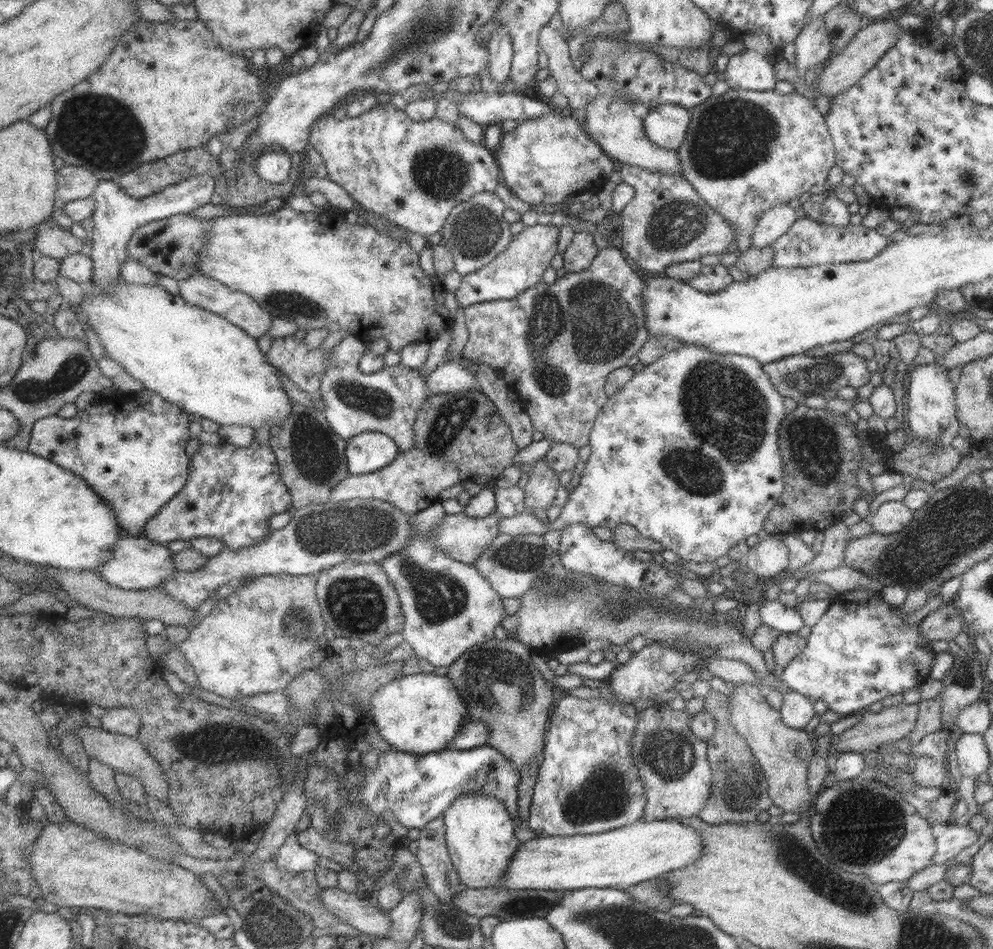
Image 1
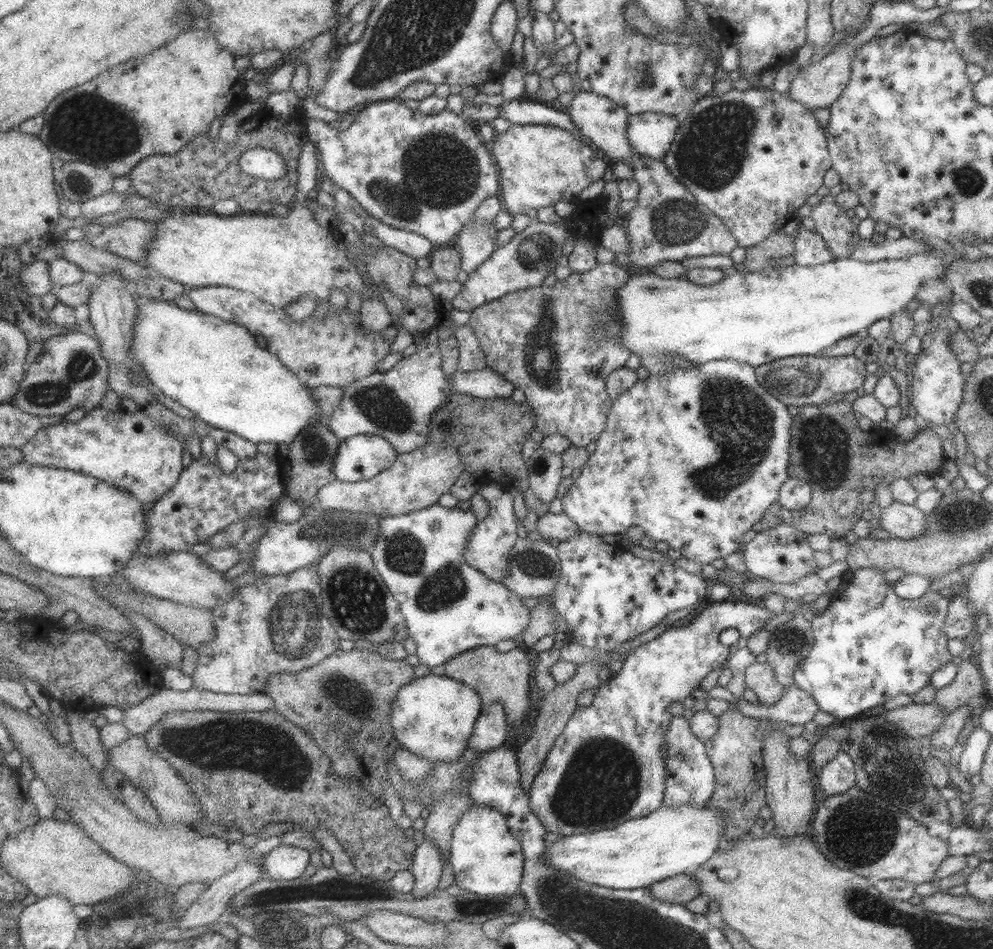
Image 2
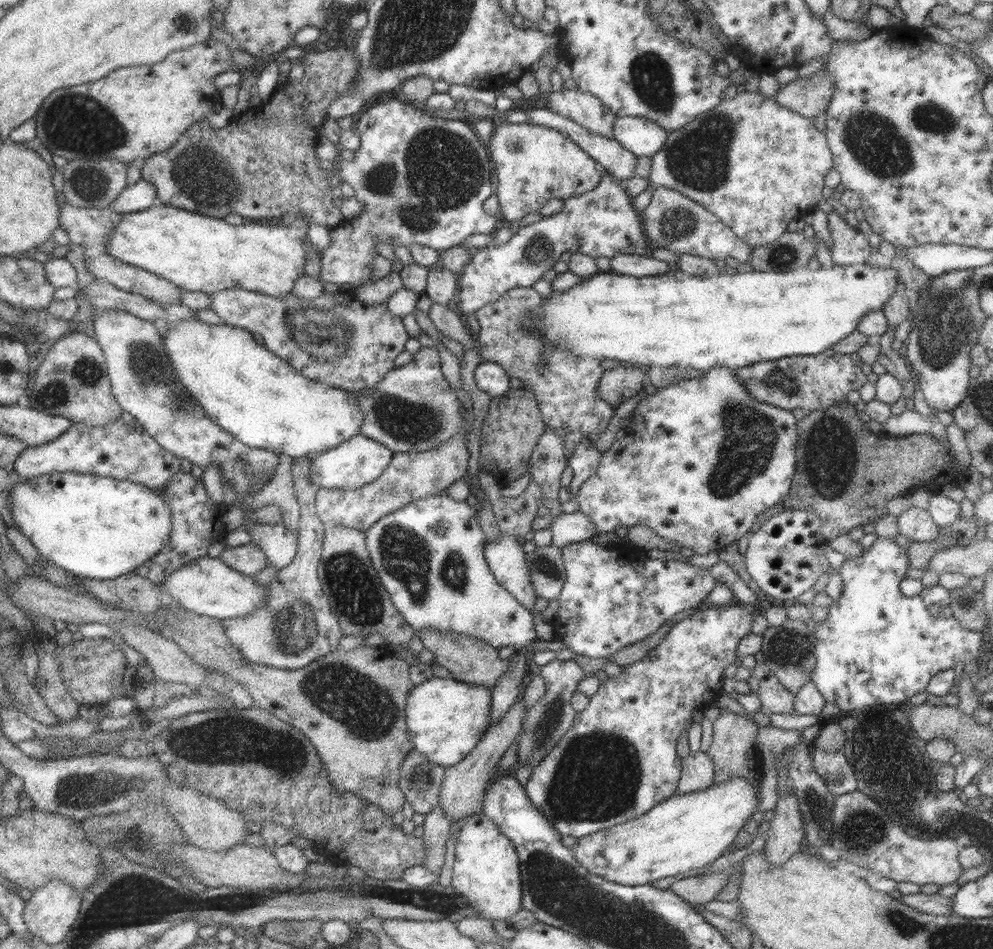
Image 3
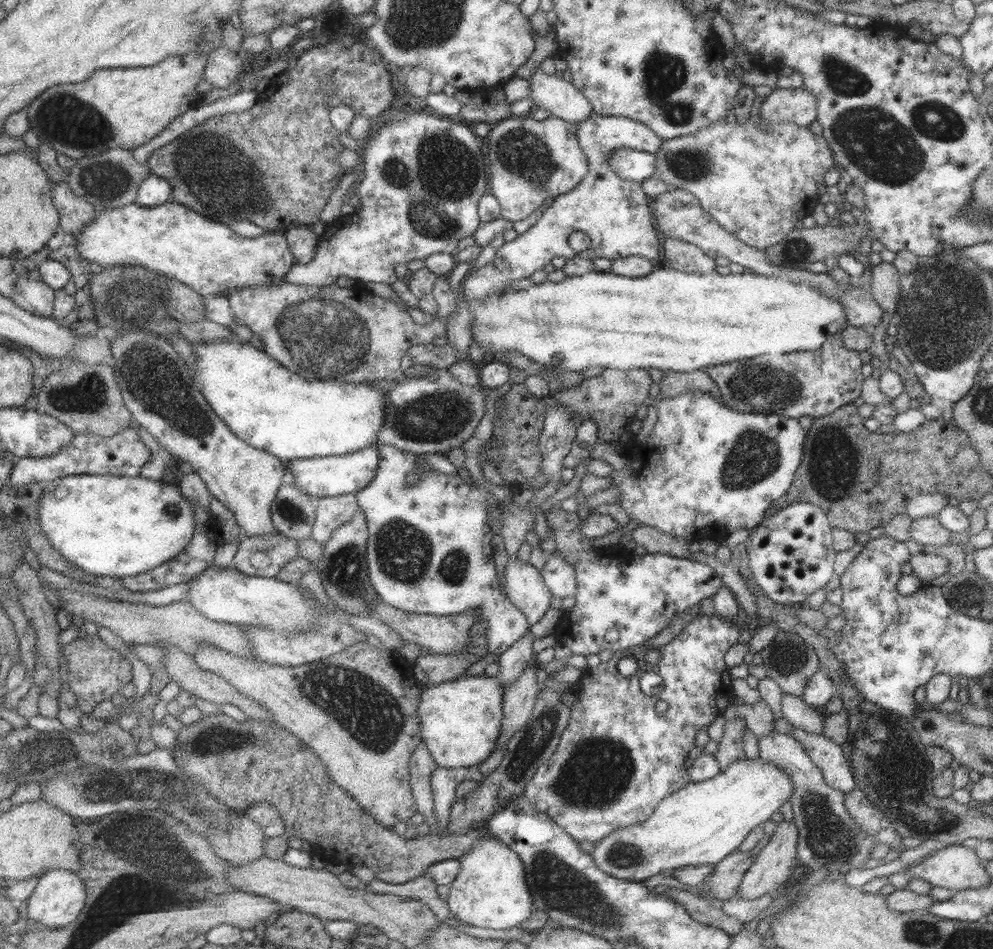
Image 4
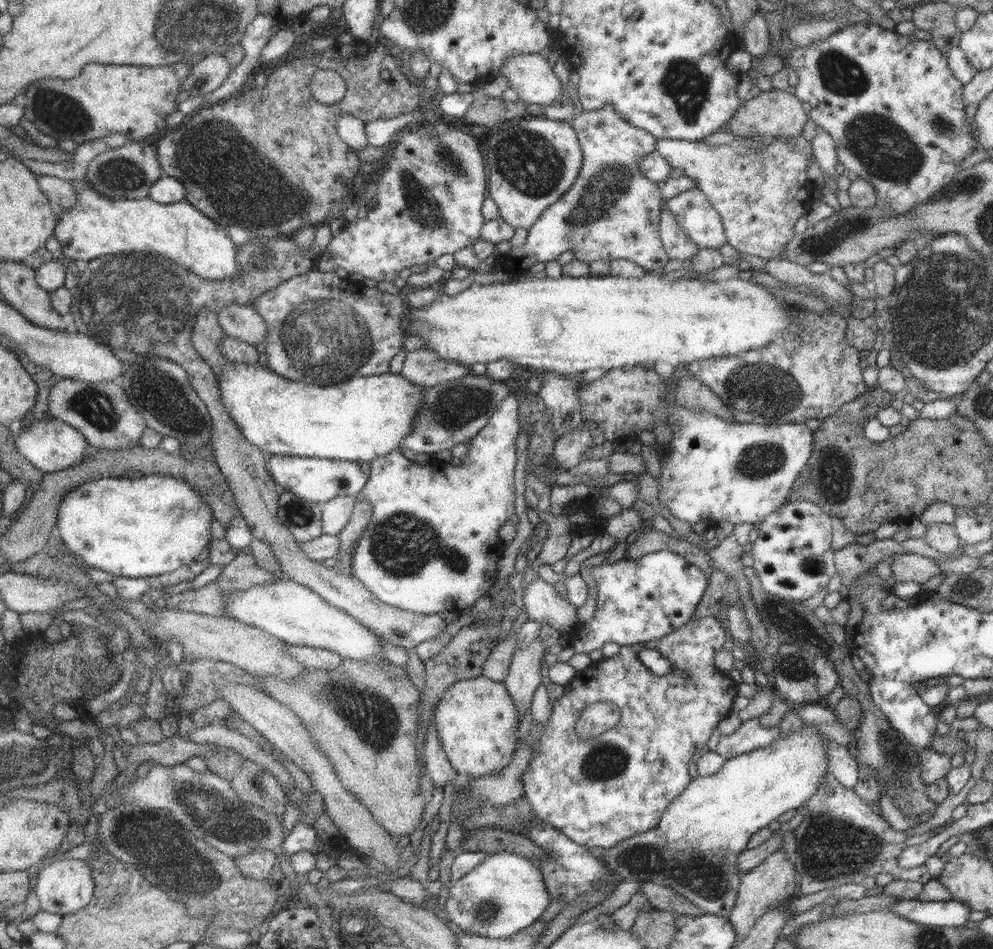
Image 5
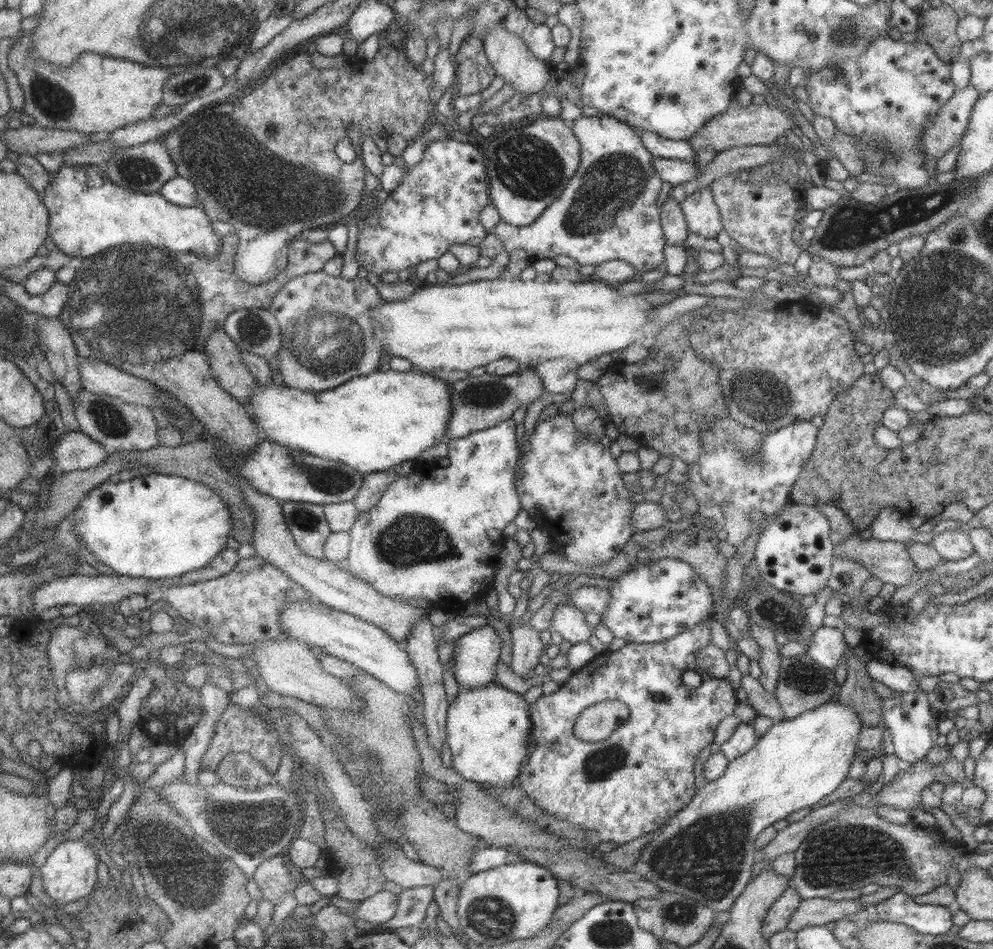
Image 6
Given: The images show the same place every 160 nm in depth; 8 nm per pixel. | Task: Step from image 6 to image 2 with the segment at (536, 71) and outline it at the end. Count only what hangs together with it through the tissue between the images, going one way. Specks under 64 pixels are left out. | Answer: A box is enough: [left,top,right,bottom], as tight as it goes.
[567,90,635,162]

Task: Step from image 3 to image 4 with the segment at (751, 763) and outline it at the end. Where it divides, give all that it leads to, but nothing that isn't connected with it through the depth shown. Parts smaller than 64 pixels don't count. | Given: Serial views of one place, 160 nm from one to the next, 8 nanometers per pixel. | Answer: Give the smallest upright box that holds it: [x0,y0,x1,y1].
[713,717,745,770]

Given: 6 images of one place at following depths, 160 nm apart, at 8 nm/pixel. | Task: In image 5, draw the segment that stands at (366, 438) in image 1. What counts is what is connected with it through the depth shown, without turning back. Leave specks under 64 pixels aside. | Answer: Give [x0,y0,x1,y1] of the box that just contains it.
[267,453,370,504]

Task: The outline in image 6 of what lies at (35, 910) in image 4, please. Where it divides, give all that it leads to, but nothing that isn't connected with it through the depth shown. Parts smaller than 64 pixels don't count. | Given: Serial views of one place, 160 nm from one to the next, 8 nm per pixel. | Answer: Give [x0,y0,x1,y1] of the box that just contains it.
[41,839,98,902]

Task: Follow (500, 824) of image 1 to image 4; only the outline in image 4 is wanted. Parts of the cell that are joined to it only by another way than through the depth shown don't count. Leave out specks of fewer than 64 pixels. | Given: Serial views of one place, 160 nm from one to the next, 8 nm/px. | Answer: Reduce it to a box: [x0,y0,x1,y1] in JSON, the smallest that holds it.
[448,836,535,930]

